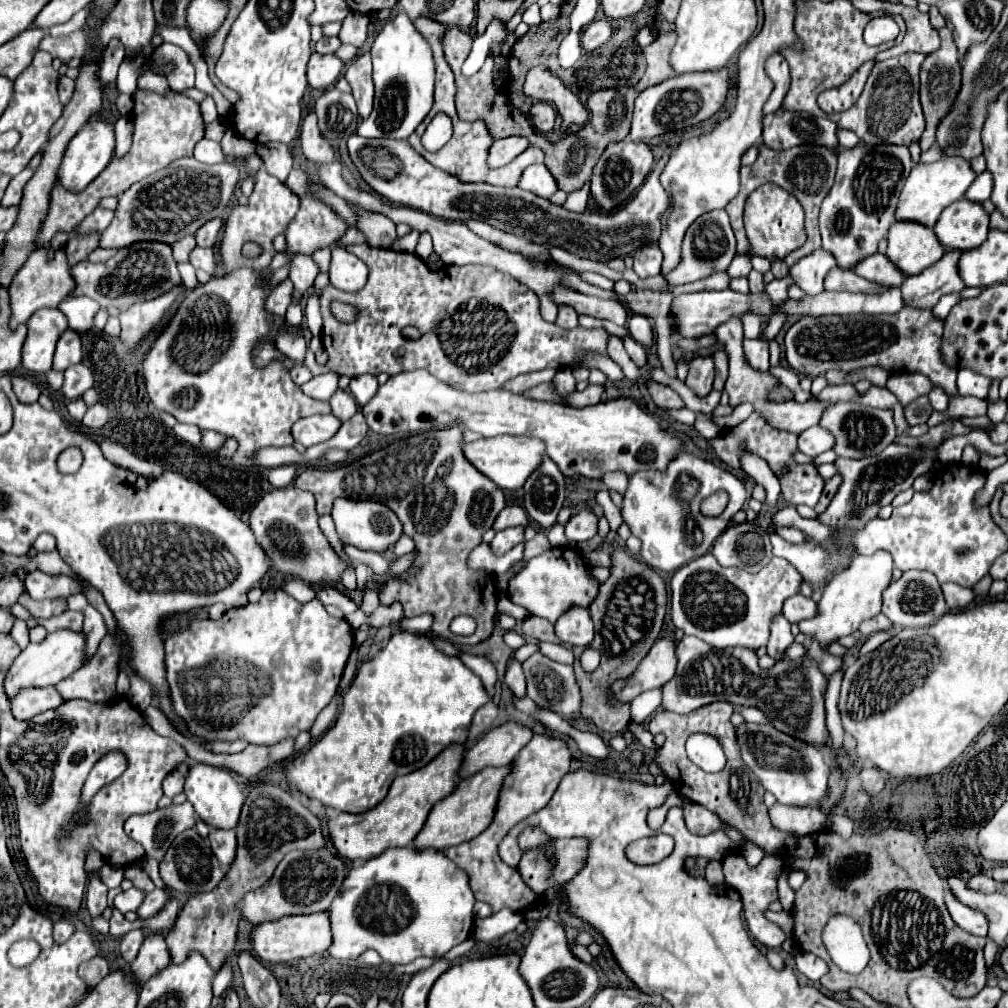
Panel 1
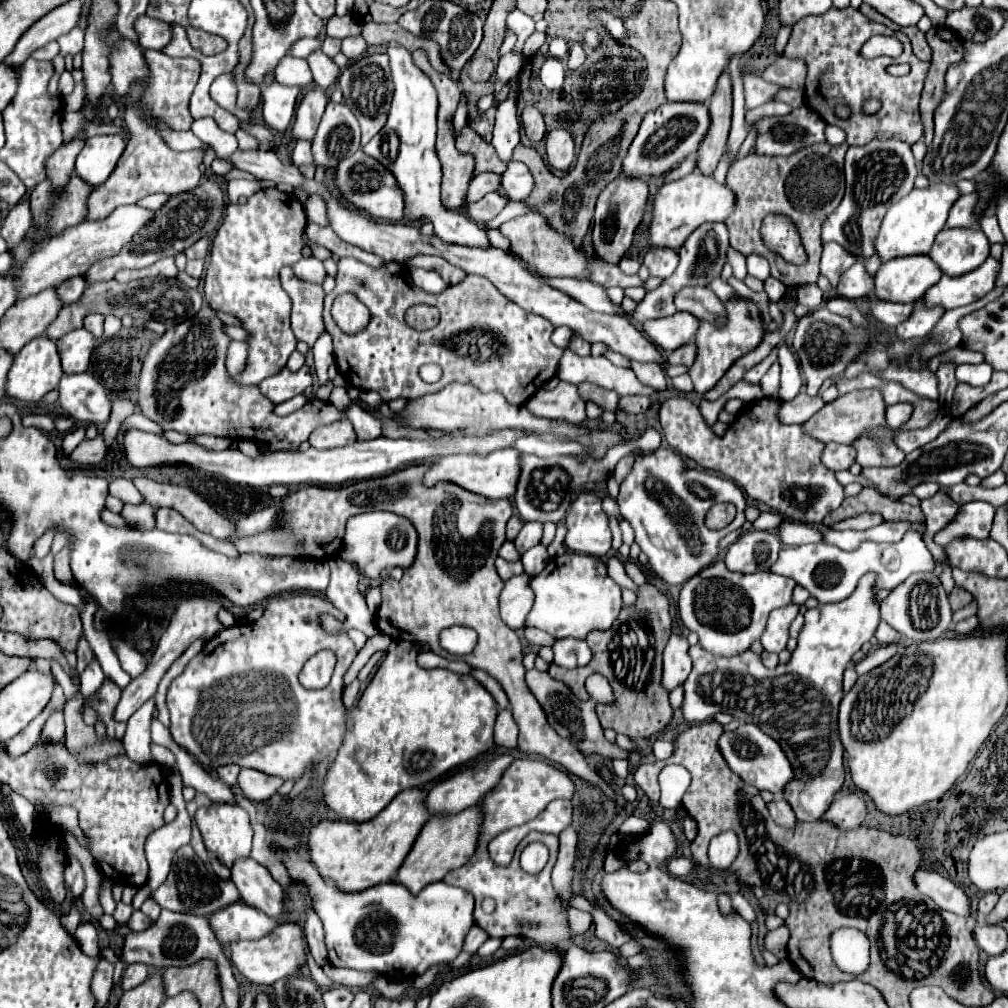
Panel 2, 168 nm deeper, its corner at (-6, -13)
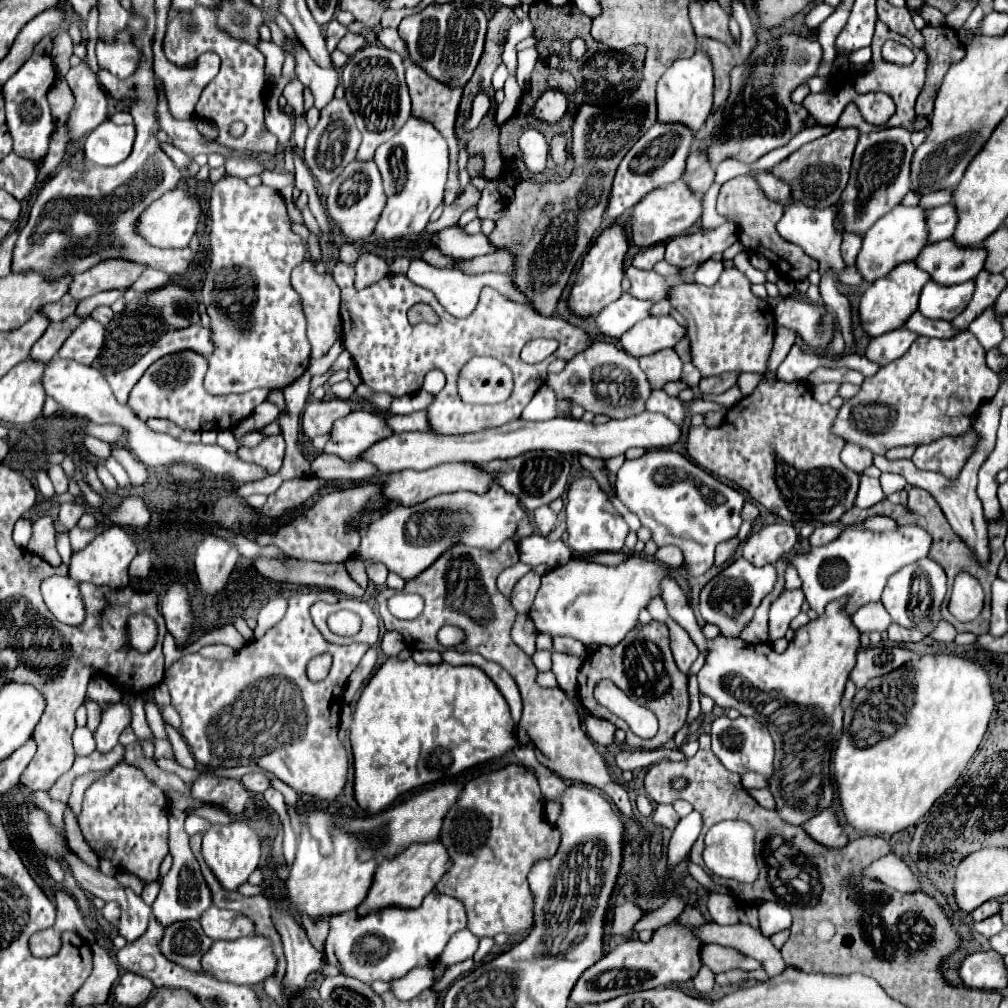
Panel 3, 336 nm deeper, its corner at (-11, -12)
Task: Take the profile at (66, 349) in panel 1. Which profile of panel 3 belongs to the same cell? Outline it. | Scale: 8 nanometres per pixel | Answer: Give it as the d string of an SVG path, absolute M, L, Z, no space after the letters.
M86 318L62 344L58 356L70 358L80 364L92 364L94 358L100 354L104 344L104 326L96 324L96 320Z

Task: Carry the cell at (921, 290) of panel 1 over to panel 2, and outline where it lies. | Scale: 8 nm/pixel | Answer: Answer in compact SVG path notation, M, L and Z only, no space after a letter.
M917 301L917 303L915 303L913 317L907 319L903 325L897 325L897 327L895 327L895 335L897 335L901 341L925 337L925 335L933 329L933 325L939 321L939 317L941 317L943 313L945 313L945 309L939 309L939 307L925 309L925 307L923 307L923 301Z

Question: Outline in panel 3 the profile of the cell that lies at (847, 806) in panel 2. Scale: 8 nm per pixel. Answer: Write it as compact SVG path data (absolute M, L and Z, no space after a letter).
M830 806L826 810L822 810L820 814L816 814L814 818L810 818L804 824L806 832L814 838L820 840L820 844L828 844L832 846L842 846L848 844L848 832L846 832L846 824L840 822L836 810Z

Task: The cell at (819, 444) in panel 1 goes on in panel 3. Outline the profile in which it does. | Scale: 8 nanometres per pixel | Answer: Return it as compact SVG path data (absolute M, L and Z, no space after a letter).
M846 442L846 446L842 448L840 460L844 462L844 466L848 466L852 472L862 472L864 468L868 468L872 464L872 452L866 448L860 448L856 444Z

